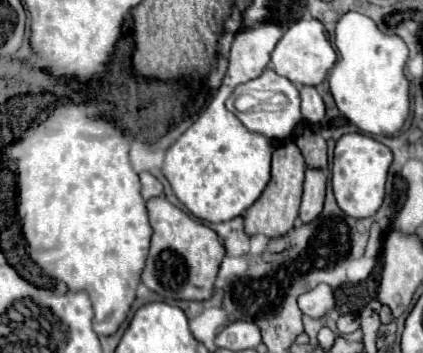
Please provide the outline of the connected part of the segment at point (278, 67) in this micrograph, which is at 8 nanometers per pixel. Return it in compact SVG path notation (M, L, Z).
M299 19L293 25L289 25L289 29L285 31L285 35L271 53L271 65L279 75L287 77L295 85L311 85L311 87L319 85L327 77L327 71L333 67L335 59L337 59L335 49L331 47L325 35L323 23L317 19Z

